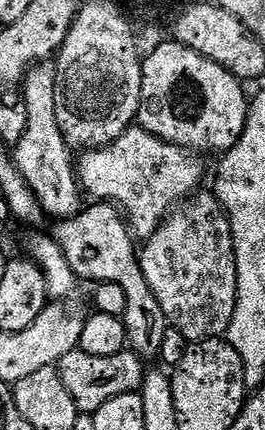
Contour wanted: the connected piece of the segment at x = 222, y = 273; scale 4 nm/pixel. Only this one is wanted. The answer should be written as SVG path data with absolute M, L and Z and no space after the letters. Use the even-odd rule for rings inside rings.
M199 191L177 205L140 248L144 278L156 296L169 327L173 331L175 328L186 342L213 340L229 333L238 297L238 267L234 257L234 235L230 229L230 219L226 217L217 195L207 192Z

